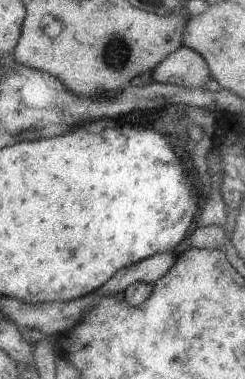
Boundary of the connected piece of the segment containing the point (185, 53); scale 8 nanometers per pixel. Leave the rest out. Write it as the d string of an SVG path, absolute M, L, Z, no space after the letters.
M184 44L156 66L152 74L157 83L203 89L210 67L199 51Z

